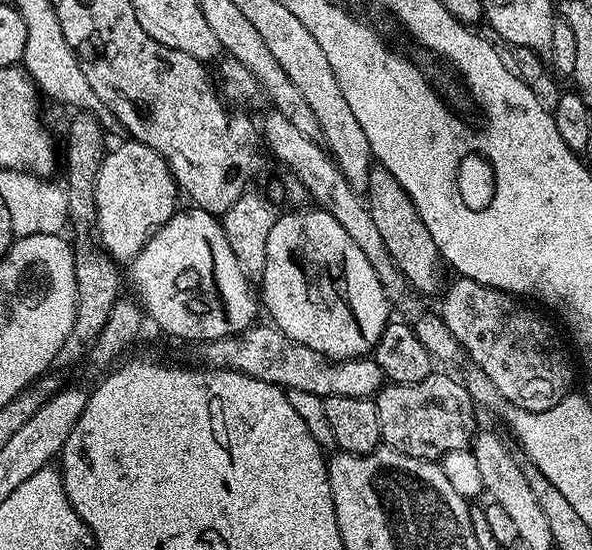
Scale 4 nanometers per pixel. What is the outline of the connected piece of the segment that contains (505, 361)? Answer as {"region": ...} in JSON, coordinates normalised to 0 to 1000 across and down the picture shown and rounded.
{"region":[[[780,504],[767,511],[755,531],[747,531],[748,587],[770,615],[780,644],[789,644],[787,651],[833,693],[851,735],[889,747],[919,747],[966,716],[971,675],[927,582],[916,580],[861,529],[841,529]]]}

